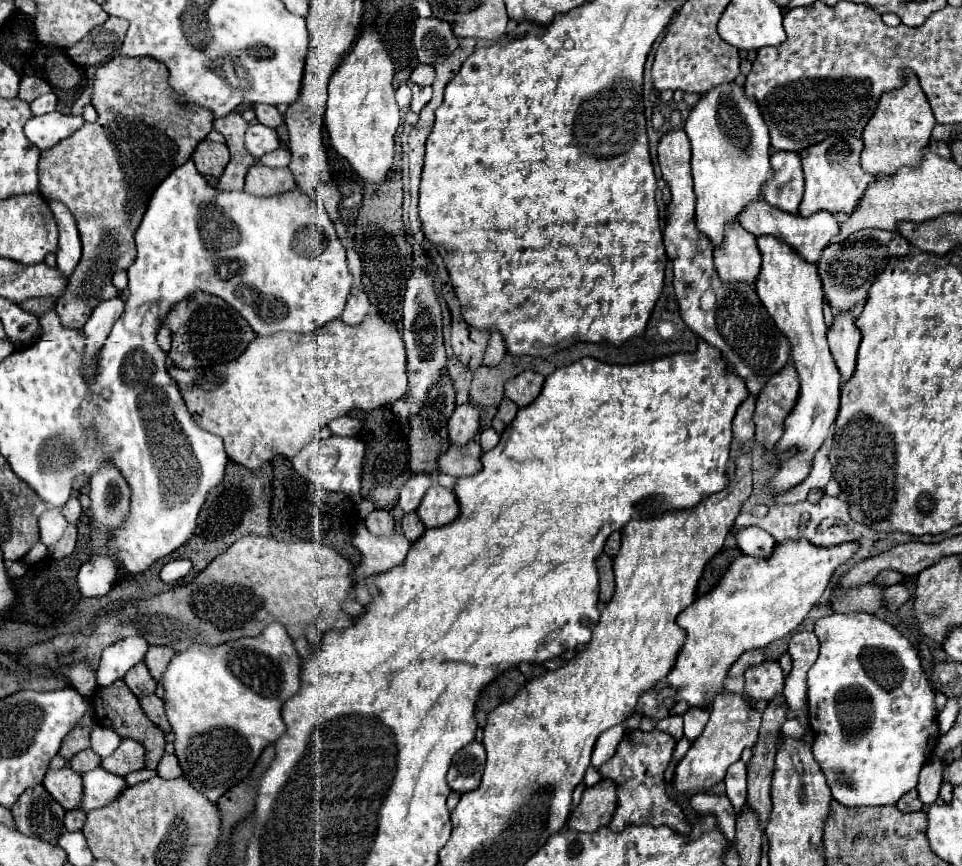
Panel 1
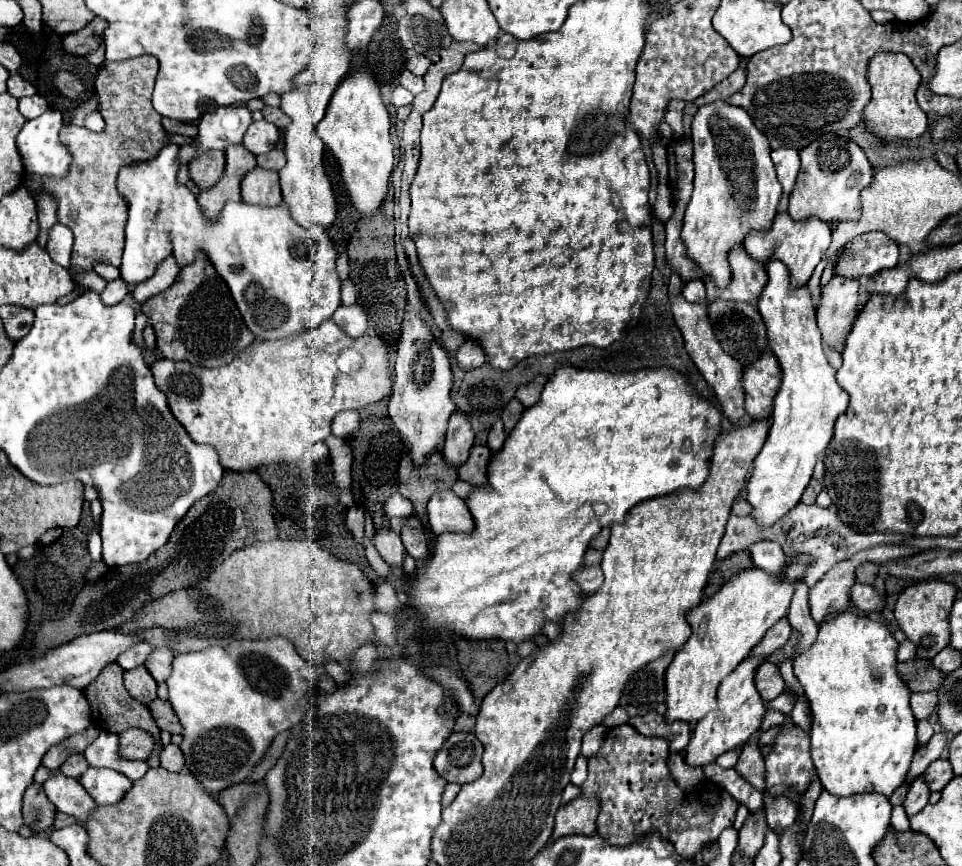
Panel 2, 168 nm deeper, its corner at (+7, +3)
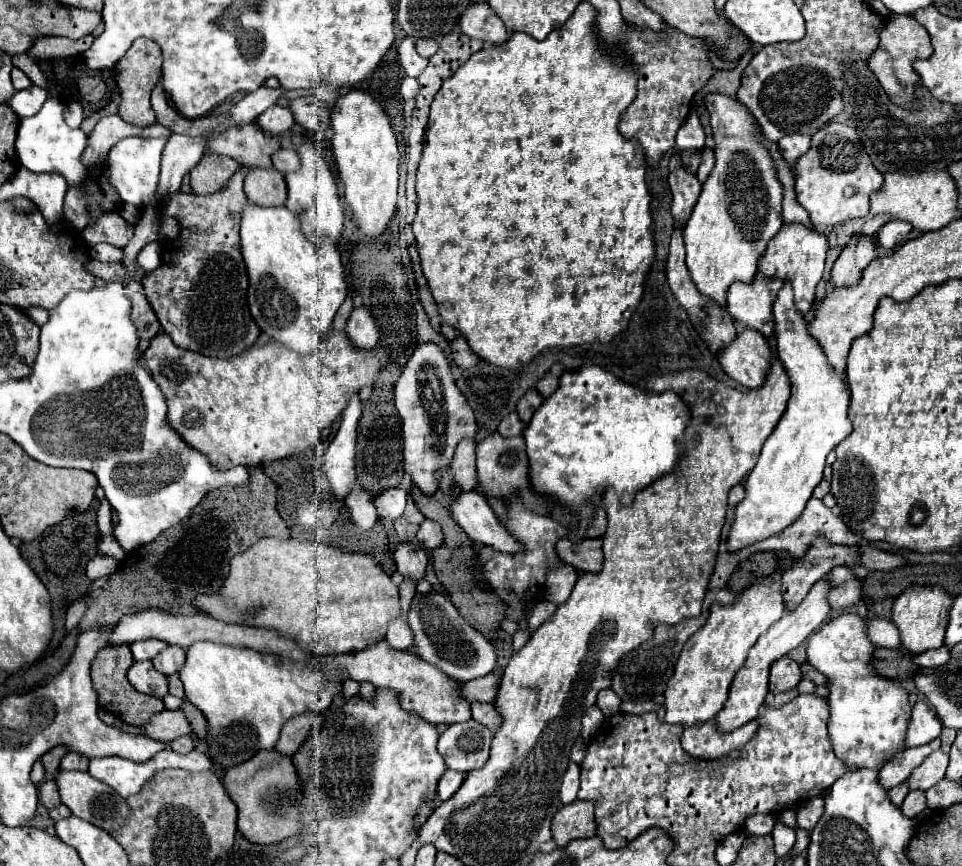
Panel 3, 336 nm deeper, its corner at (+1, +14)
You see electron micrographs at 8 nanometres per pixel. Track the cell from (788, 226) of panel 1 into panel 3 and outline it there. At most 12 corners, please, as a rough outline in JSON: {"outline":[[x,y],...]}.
{"outline":[[784,224],[760,272],[788,280],[806,314],[822,280],[826,236]]}

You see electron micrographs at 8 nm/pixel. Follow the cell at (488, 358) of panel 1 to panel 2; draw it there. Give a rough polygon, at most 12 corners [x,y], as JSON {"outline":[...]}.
{"outline":[[478,341],[458,349],[456,361],[464,371],[488,361]]}

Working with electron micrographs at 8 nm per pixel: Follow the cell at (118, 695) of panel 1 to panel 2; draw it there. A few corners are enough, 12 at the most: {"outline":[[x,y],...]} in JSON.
{"outline":[[106,665],[84,695],[92,723],[110,733],[130,727],[156,739],[158,767],[160,731],[148,707],[126,693],[124,669]]}

